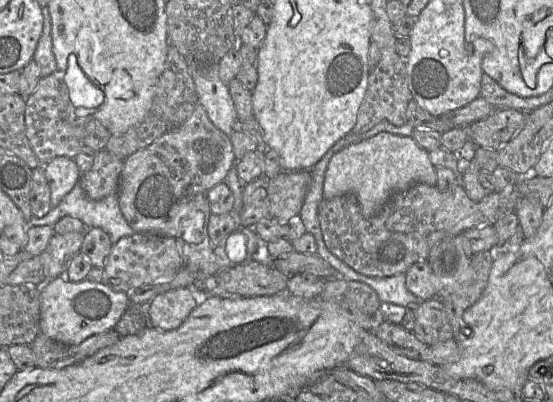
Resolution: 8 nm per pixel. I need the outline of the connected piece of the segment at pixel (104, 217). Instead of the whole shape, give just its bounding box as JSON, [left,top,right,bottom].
[29,181,135,245]

